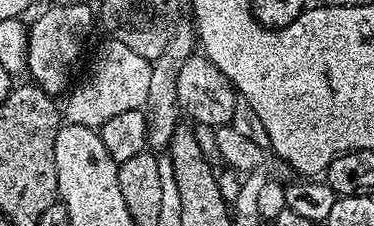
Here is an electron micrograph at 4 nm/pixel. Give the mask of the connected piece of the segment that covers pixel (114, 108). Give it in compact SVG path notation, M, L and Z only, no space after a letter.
M105 37L103 41L88 66L88 75L81 82L79 79L67 95L68 107L63 107L62 114L71 125L99 128L121 112L141 109L146 96L150 96L152 62L118 40Z

